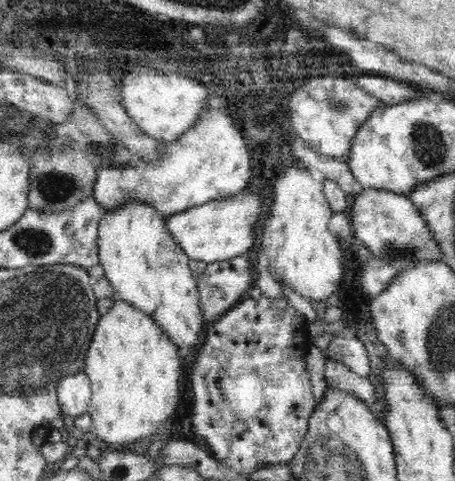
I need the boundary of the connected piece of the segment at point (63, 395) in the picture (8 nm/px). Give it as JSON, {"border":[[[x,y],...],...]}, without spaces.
{"border":[[[84,371],[63,378],[56,387],[62,416],[68,415],[75,419],[87,412],[91,400],[91,386]]]}

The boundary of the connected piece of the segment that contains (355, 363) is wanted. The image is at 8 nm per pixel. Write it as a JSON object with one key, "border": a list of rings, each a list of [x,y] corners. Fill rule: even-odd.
{"border":[[[336,338],[330,342],[326,356],[342,362],[348,370],[362,378],[370,374],[370,358],[364,344],[357,338]]]}

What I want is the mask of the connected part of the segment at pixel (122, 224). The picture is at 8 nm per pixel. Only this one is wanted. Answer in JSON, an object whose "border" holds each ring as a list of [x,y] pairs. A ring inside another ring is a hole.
{"border":[[[129,199],[116,209],[105,211],[99,223],[99,265],[102,266],[106,279],[114,287],[117,297],[152,316],[172,343],[190,349],[206,341],[205,328],[208,324],[204,324],[202,311],[198,307],[197,282],[190,271],[188,255],[180,249],[172,234],[165,228],[165,220],[156,208],[138,199]]]}

